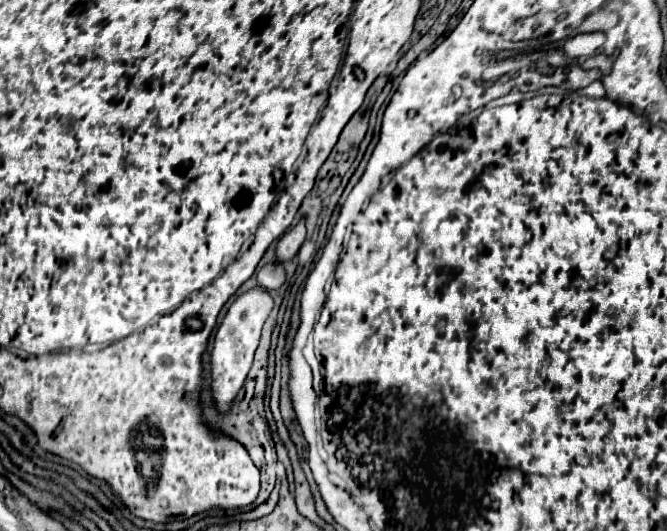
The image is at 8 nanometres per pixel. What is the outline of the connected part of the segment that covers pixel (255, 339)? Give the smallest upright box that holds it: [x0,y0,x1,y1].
[211,287,274,414]

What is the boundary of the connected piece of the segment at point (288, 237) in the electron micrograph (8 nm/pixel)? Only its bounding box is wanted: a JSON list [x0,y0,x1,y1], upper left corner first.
[277,222,305,262]

